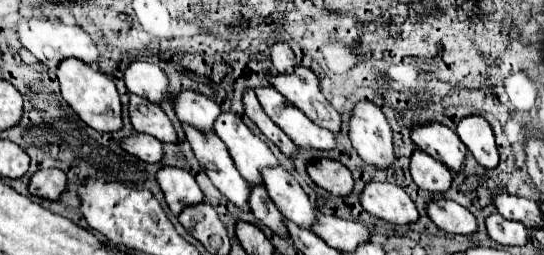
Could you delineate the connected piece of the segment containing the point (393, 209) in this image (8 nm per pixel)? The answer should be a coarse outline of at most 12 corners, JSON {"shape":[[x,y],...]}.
{"shape":[[367,183],[363,209],[387,223],[409,225],[419,211],[403,187]]}

